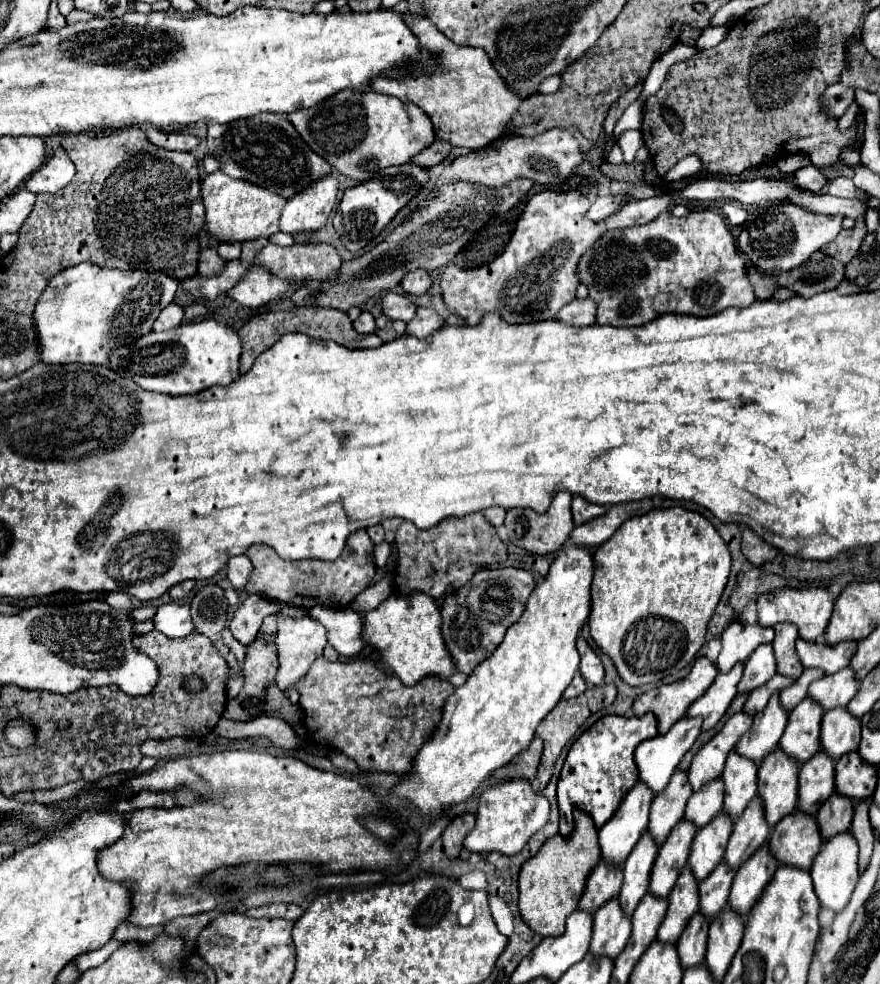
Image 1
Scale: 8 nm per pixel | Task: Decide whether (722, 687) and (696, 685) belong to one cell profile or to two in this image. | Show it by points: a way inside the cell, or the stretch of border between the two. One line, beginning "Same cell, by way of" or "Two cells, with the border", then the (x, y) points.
Two cells, with the border (685, 717), (687, 708), (711, 687), (718, 673)

